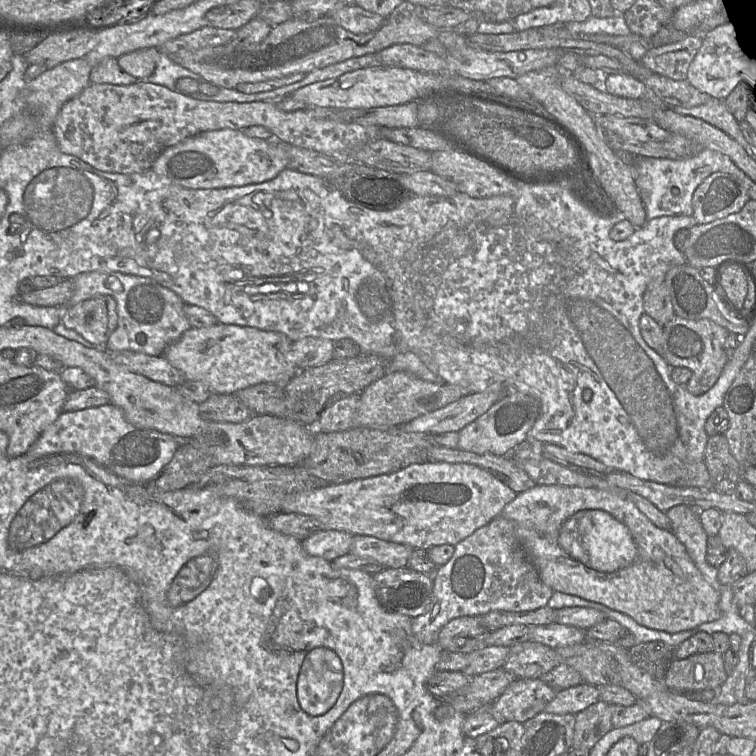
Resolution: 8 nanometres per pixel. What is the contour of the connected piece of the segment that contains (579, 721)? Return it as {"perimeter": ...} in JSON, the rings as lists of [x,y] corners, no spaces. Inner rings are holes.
{"perimeter":[[[598,700],[575,715],[572,749],[591,750],[613,728],[611,706]]]}

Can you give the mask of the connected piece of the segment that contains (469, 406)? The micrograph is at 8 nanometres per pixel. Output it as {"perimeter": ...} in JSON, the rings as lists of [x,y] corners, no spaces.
{"perimeter":[[[492,391],[465,395],[444,407],[405,423],[402,427],[407,432],[432,436],[459,432],[484,414],[496,401],[498,401],[498,394]]]}

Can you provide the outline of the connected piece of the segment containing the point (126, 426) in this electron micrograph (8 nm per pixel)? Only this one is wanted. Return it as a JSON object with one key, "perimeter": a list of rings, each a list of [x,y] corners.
{"perimeter":[[[112,403],[73,411],[64,411],[31,446],[30,459],[77,453],[93,459],[114,474],[135,483],[155,482],[178,449],[188,439],[130,423],[123,411]]]}

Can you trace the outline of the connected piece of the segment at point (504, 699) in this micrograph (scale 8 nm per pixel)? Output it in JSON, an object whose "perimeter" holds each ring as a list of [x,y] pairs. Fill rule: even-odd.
{"perimeter":[[[540,678],[515,679],[491,705],[499,724],[508,721],[525,723],[555,697],[557,691]]]}

